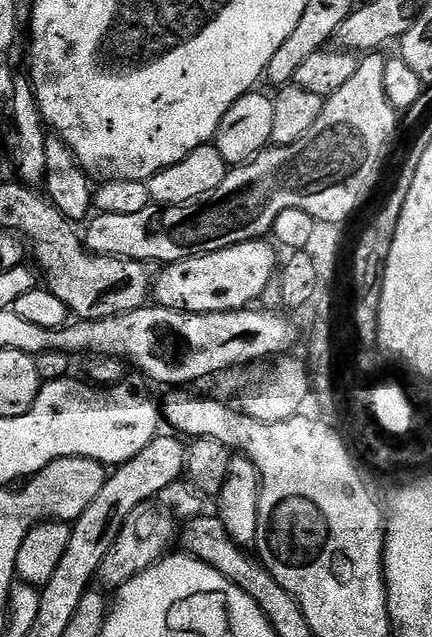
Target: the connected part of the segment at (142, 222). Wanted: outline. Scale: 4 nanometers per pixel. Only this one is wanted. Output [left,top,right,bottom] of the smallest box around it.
[85,51,397,263]

